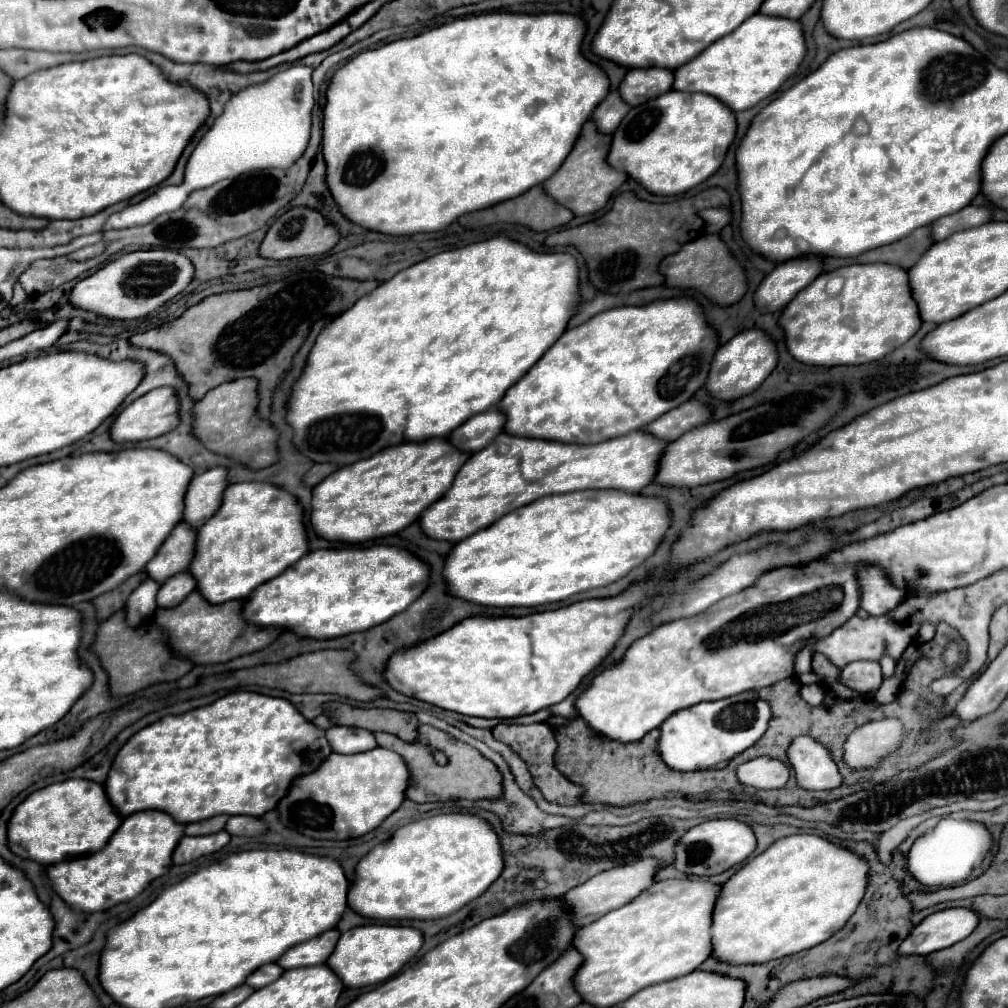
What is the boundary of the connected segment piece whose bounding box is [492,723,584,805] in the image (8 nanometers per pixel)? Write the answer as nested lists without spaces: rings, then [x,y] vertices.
[[[534,723],[534,725],[496,725],[492,729],[492,735],[506,743],[514,753],[520,755],[528,763],[528,771],[532,773],[534,785],[542,791],[546,801],[558,803],[558,805],[578,805],[582,803],[584,789],[572,781],[568,781],[556,767],[554,767],[554,753],[556,753],[556,739],[554,739],[554,729],[548,723]]]

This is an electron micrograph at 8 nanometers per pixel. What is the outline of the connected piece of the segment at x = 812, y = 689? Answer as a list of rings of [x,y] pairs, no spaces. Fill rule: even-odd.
[[[802,685],[798,695],[810,705],[820,705],[822,699],[824,699],[824,691],[818,685]]]

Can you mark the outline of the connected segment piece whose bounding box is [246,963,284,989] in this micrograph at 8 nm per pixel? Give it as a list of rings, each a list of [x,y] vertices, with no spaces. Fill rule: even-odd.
[[[268,963],[264,967],[258,967],[248,979],[246,979],[246,985],[250,985],[252,989],[260,989],[272,981],[276,981],[280,975],[284,973],[282,967],[278,967],[276,963]]]

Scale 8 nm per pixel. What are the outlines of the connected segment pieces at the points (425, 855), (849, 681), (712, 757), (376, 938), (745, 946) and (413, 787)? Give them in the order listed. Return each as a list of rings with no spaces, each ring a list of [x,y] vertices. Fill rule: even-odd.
[[[436,815],[400,827],[392,839],[376,845],[356,865],[354,881],[348,889],[348,907],[368,919],[402,921],[402,919],[440,919],[462,909],[480,897],[504,869],[500,839],[492,827],[476,815]]]
[[[852,661],[842,669],[842,683],[862,695],[872,695],[882,683],[882,671],[878,661]]]
[[[740,693],[720,701],[708,701],[680,709],[660,727],[660,755],[664,763],[676,771],[710,769],[752,747],[766,733],[770,717],[770,705],[760,699],[758,693]]]
[[[362,925],[340,935],[334,951],[326,959],[326,965],[342,981],[346,989],[360,989],[378,985],[396,975],[422,947],[422,933],[412,927],[396,925]]]
[[[802,833],[778,839],[722,883],[712,909],[712,957],[728,965],[758,965],[800,953],[830,939],[856,911],[860,895],[864,895],[866,873],[868,867],[852,851],[844,851],[818,835]]]
[[[420,727],[420,739],[416,743],[404,743],[396,735],[390,733],[376,733],[376,741],[384,749],[392,749],[398,753],[406,765],[410,767],[412,779],[408,787],[408,799],[416,803],[430,803],[430,801],[446,801],[446,799],[500,799],[502,797],[502,775],[498,767],[482,757],[474,747],[454,739],[452,735],[438,731],[434,727]],[[432,749],[444,751],[448,757],[448,765],[440,767],[434,757]]]

